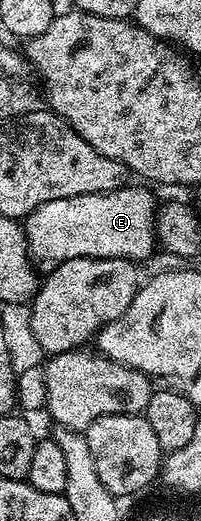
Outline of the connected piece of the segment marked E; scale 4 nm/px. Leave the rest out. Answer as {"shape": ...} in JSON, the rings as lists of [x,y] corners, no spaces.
{"shape":[[[124,185],[116,191],[106,191],[104,195],[78,195],[68,199],[49,201],[41,205],[36,211],[31,212],[25,219],[25,232],[28,252],[36,260],[48,259],[48,264],[58,265],[66,259],[129,259],[140,261],[151,255],[151,250],[156,250],[155,217],[157,202],[155,195],[147,185],[131,187]]]}

